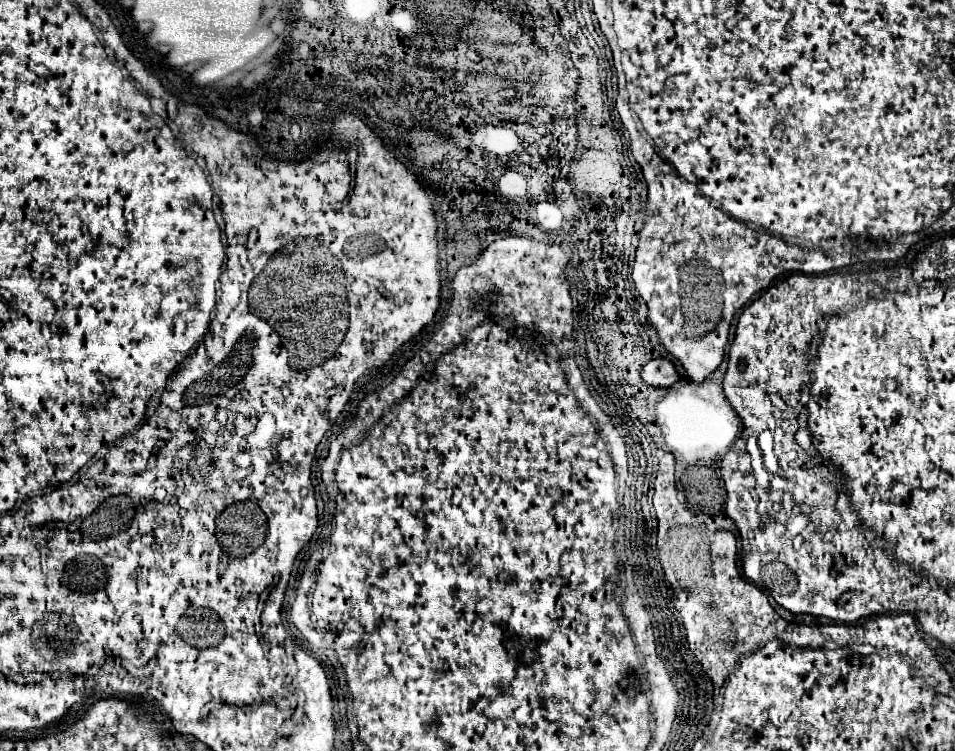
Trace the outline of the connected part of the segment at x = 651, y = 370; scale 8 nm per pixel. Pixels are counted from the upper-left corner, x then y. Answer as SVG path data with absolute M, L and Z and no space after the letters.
M654 359L642 367L640 377L650 387L670 387L678 381L678 371L670 361Z

